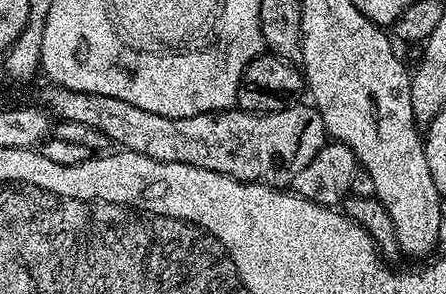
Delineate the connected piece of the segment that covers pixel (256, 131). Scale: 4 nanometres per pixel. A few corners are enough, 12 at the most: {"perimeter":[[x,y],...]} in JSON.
{"perimeter":[[50,83],[52,118],[116,147],[290,186],[329,137],[310,103],[192,117]]}

